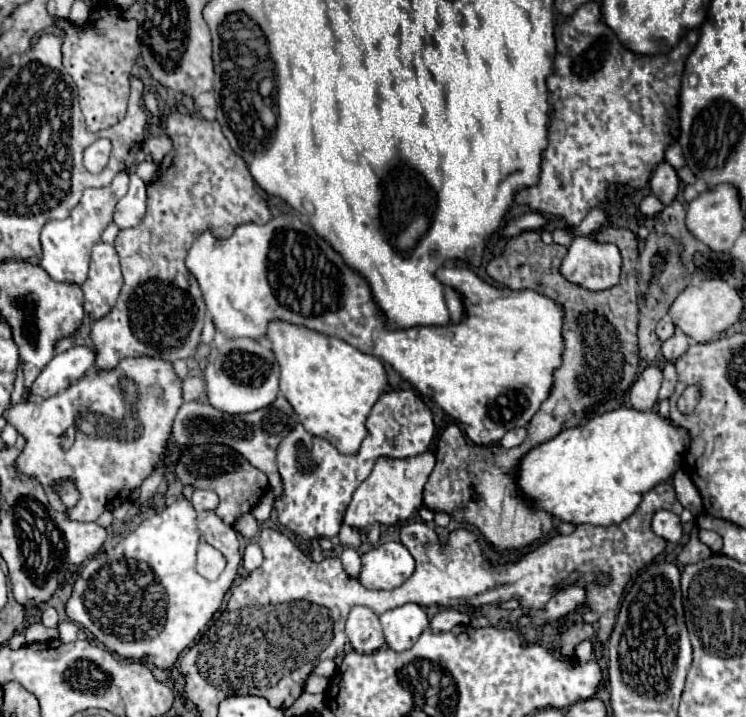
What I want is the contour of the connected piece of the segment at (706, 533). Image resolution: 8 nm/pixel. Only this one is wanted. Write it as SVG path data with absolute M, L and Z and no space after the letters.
M700 530L700 542L704 542L714 554L718 554L722 550L722 536L712 532L712 530Z

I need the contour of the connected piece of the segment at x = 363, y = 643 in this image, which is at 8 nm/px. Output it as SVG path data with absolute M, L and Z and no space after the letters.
M356 606L346 622L346 636L356 652L370 654L384 644L378 614L366 606Z

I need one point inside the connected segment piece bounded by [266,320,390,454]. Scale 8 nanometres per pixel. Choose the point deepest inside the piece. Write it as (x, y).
(332, 386)

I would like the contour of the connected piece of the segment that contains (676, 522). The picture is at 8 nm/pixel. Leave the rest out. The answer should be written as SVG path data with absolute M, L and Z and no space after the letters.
M658 510L652 518L652 530L668 542L678 542L682 536L680 518L670 510Z

